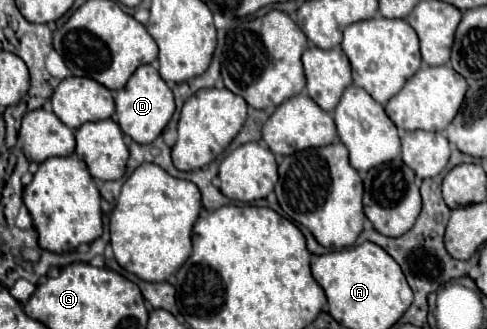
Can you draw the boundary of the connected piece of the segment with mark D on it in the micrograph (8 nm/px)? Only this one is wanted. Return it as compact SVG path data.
M143 64L133 72L129 82L115 92L115 104L117 104L117 124L121 126L123 134L131 136L139 144L153 142L169 124L175 112L173 92L165 84L165 80L159 76L157 68L153 68L151 64Z

